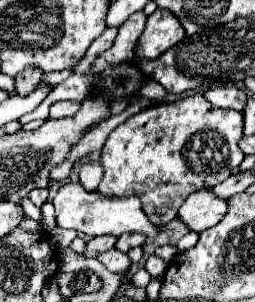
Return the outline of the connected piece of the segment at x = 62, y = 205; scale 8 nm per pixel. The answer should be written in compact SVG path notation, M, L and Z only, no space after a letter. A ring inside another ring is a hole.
M65 182L57 190L53 198L53 206L55 206L55 216L57 216L57 226L75 230L79 234L121 236L125 232L143 232L147 238L157 236L157 228L149 222L149 218L141 210L141 200L137 200L137 196L107 198L107 196L101 196L99 192L87 192L85 188L81 188L81 182Z

